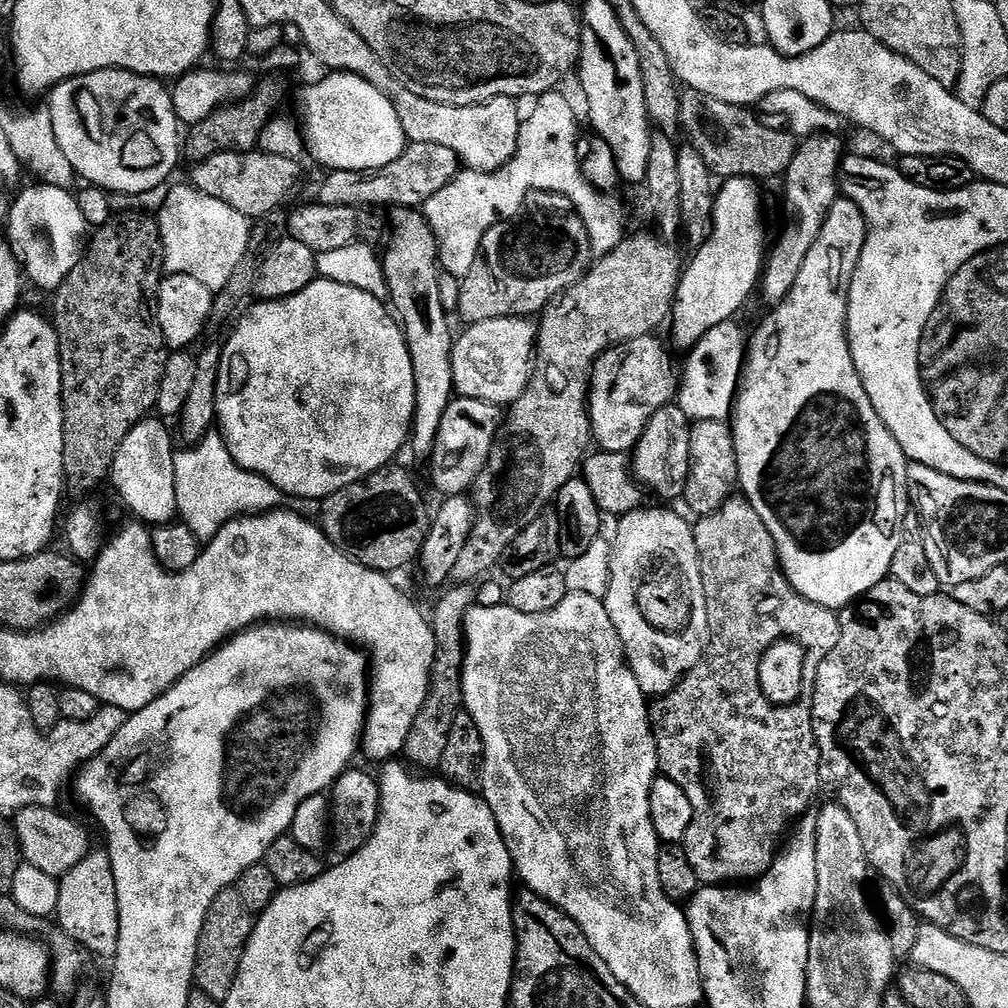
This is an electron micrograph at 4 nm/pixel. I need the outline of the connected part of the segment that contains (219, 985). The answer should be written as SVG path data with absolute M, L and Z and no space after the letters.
M235 887L224 889L218 894L218 898L214 898L206 914L202 934L198 938L194 984L199 992L221 1002L228 997L230 986L234 986L236 981L244 947L248 945L248 940L252 937L253 927L254 914L246 910L242 897L237 894Z

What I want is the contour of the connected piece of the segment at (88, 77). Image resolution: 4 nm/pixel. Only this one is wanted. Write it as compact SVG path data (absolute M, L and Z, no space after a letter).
M117 68L98 70L56 85L47 97L46 105L53 118L58 145L75 175L91 187L103 188L109 194L125 192L128 196L140 196L143 192L154 191L159 184L167 185L168 175L182 160L182 125L176 117L169 85L163 80Z

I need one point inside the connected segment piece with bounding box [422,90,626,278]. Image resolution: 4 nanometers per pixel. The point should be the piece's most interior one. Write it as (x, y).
(548, 157)

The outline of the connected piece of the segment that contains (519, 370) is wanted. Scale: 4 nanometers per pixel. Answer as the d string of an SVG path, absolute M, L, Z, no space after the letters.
M527 316L490 318L490 322L469 324L463 330L465 332L455 337L452 346L455 395L501 406L522 398L532 377L537 321Z

